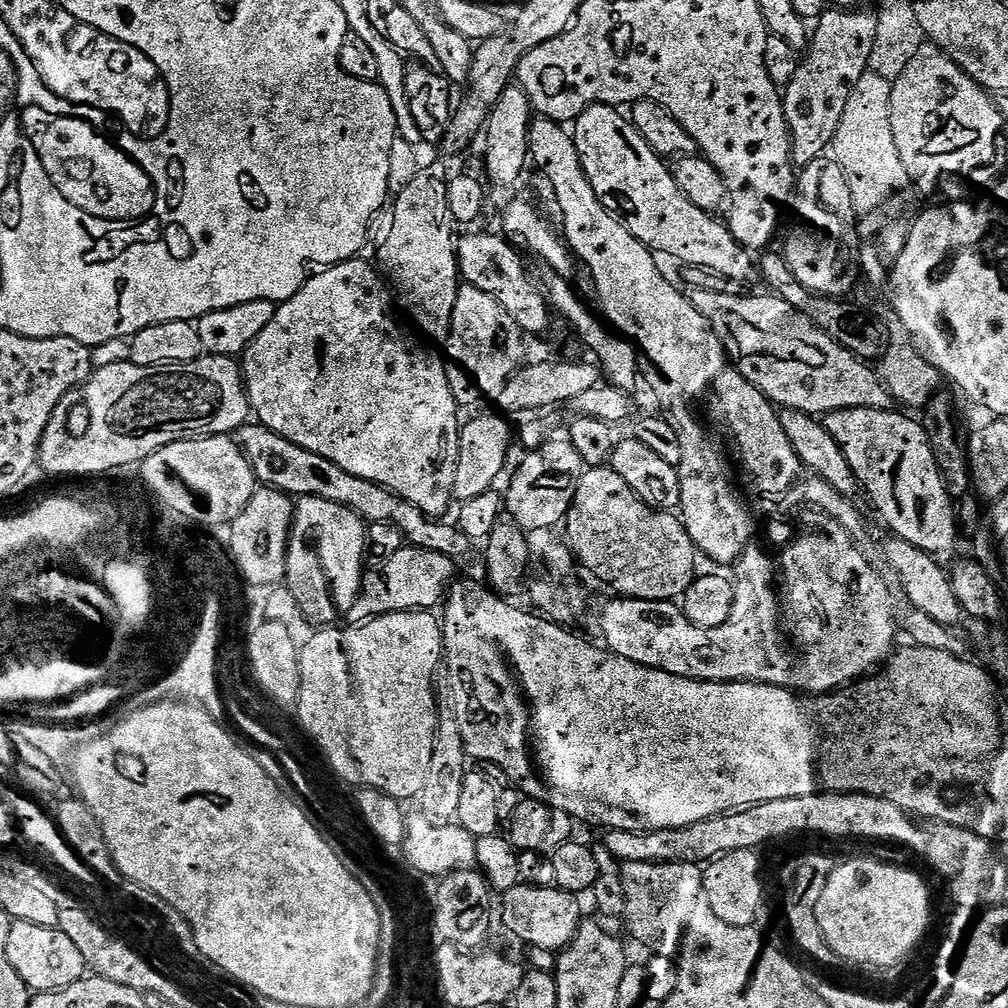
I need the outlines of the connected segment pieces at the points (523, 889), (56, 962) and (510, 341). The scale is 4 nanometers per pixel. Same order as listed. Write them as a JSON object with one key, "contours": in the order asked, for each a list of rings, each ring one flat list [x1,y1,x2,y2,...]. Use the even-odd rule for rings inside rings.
{"contours":[[[525,883,507,893,508,905,504,916,508,919,508,928,524,944,532,948,541,948,544,952,559,953,577,939,582,928,580,904,575,895,565,892,563,888,536,888]],[[18,920,13,923,6,942,6,958,10,958,10,966,14,966,18,978,22,978,33,993,57,992,66,986,74,986,74,982,86,976,86,965,78,946,74,946,59,928,34,926,34,922]],[[464,282,459,285,457,305,454,306,451,331,446,336,446,356,453,365,464,371,464,376,476,387,476,392,486,399,495,401,502,394,508,380,520,371,525,363,525,329,514,322,514,318,486,290,480,290],[456,363,456,364,455,364]]]}

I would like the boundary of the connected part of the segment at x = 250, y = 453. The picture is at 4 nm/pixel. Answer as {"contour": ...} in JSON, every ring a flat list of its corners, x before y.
{"contour":[[249,422,244,427,237,428,234,439,246,454,257,481,263,487,276,488,279,492,284,492,293,498,317,496,326,498,330,502,338,502,372,524,398,526,398,530,404,533,404,539,411,547,425,548,431,552,449,556,457,562,463,561,463,556,474,548,474,541,455,523,443,524,445,522,443,519,433,518,428,513,418,510,418,506,402,499,389,488,342,470,342,466,322,458,322,454,314,454,274,434,259,422]]}

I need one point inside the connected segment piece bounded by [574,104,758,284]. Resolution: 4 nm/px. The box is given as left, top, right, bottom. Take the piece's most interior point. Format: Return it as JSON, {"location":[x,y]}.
{"location":[630,178]}

